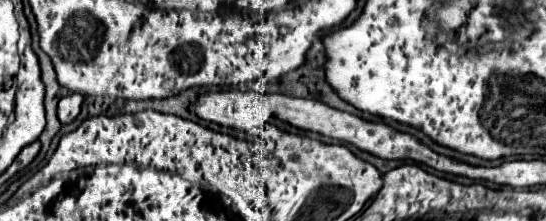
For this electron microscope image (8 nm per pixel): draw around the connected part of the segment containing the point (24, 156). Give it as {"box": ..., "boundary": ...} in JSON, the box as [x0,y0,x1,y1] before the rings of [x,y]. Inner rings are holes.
{"box":[17,142,41,166],"boundary":[[[33,142],[33,146],[25,146],[25,150],[21,150],[21,154],[17,156],[17,162],[19,162],[21,166],[27,166],[27,164],[37,156],[39,148],[41,148],[39,142]]]}

